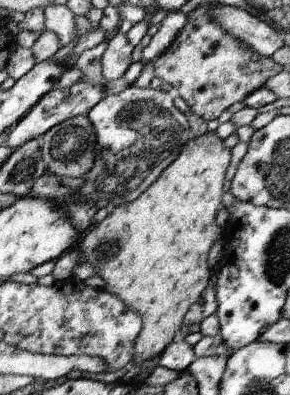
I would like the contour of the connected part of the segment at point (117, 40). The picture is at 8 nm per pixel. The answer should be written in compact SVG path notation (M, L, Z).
M117 33L107 40L107 48L102 56L102 73L106 80L117 80L125 74L133 62L134 46L128 41L127 35Z

